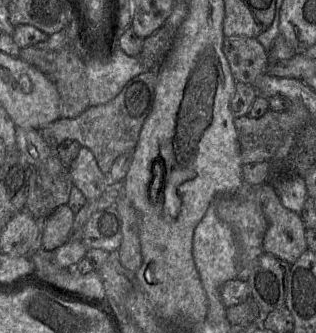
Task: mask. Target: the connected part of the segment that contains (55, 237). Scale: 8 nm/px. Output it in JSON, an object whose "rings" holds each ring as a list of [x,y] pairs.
{"rings":[[[65,204],[57,207],[45,220],[42,234],[42,249],[54,251],[65,244],[73,229],[75,214]]]}

